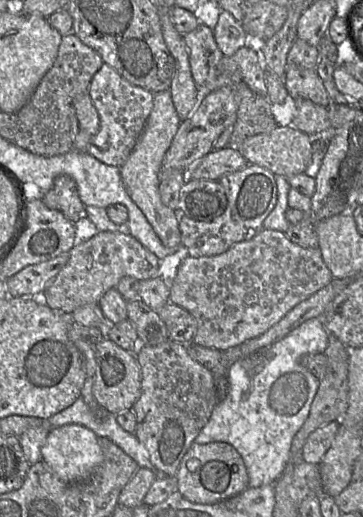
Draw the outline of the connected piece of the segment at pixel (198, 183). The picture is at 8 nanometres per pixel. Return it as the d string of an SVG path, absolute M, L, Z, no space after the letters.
M187 179L180 190L178 209L196 221L209 222L222 215L227 197L219 181Z

